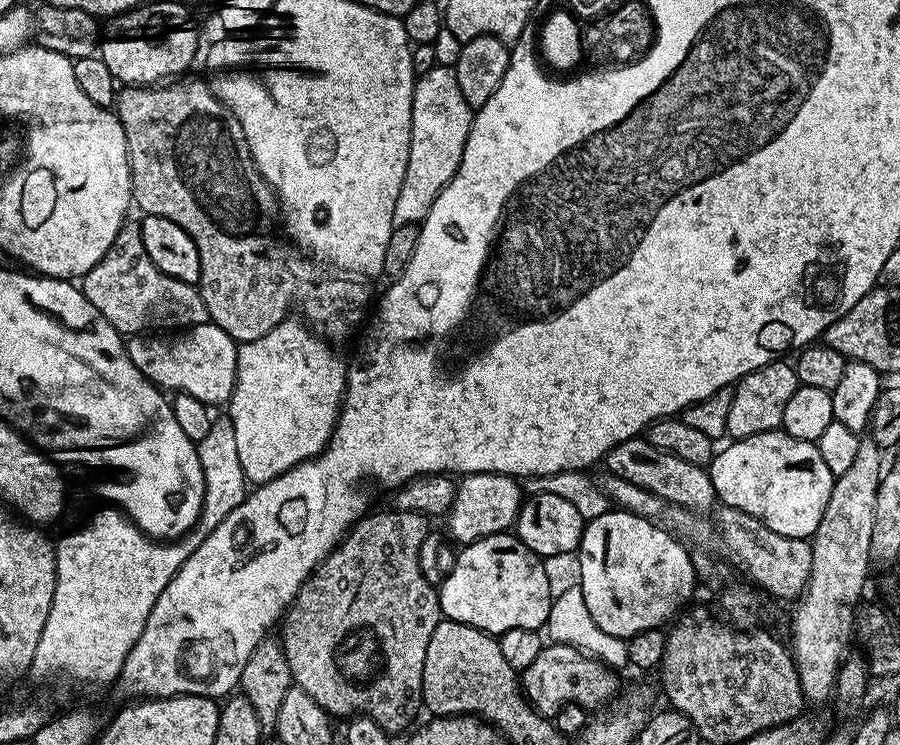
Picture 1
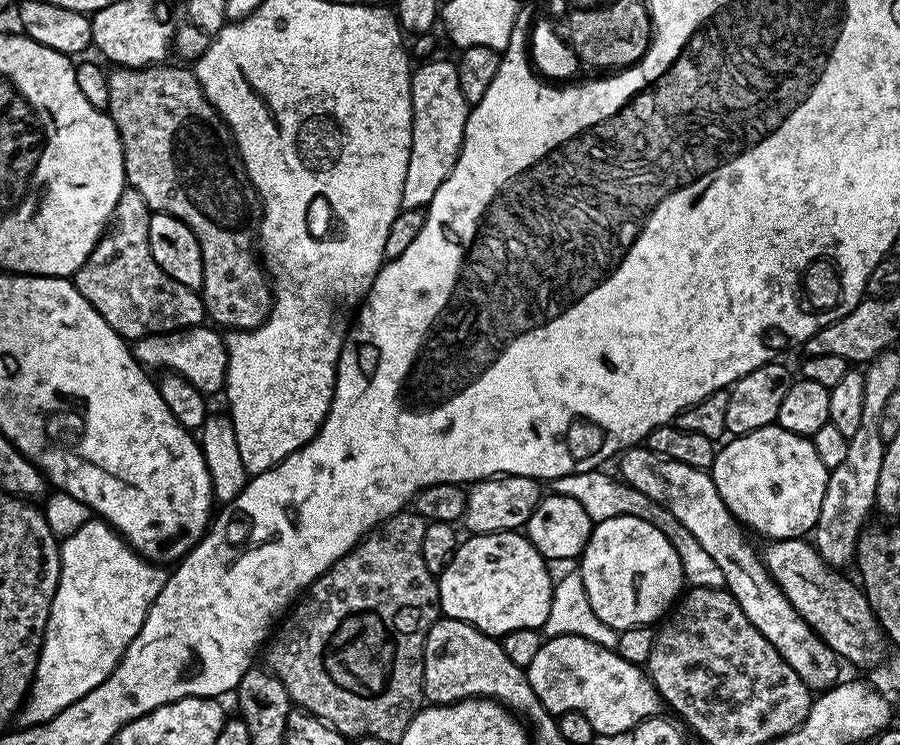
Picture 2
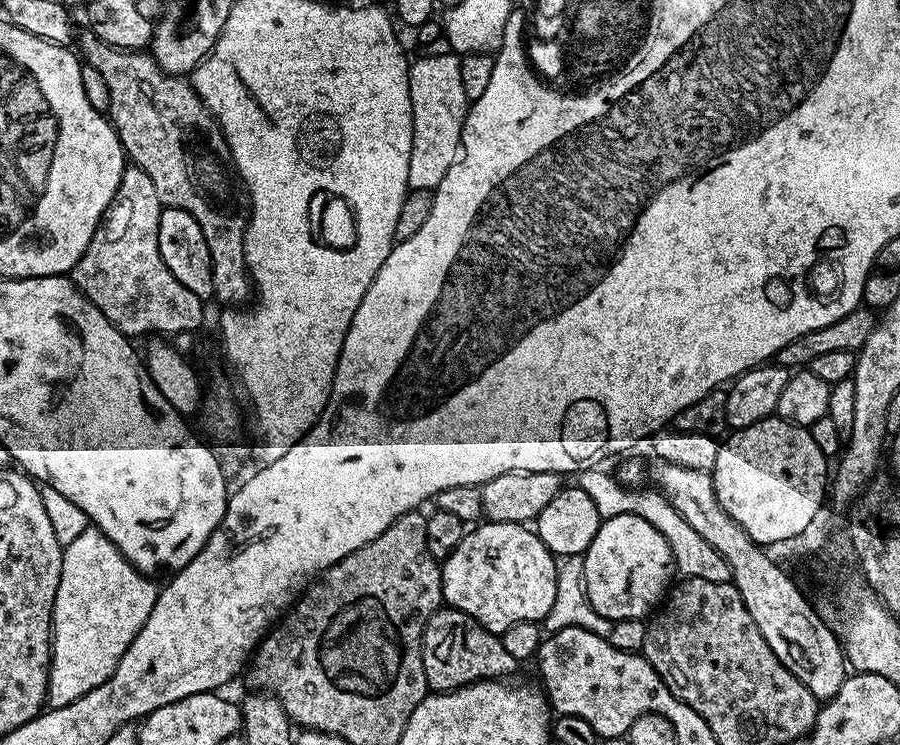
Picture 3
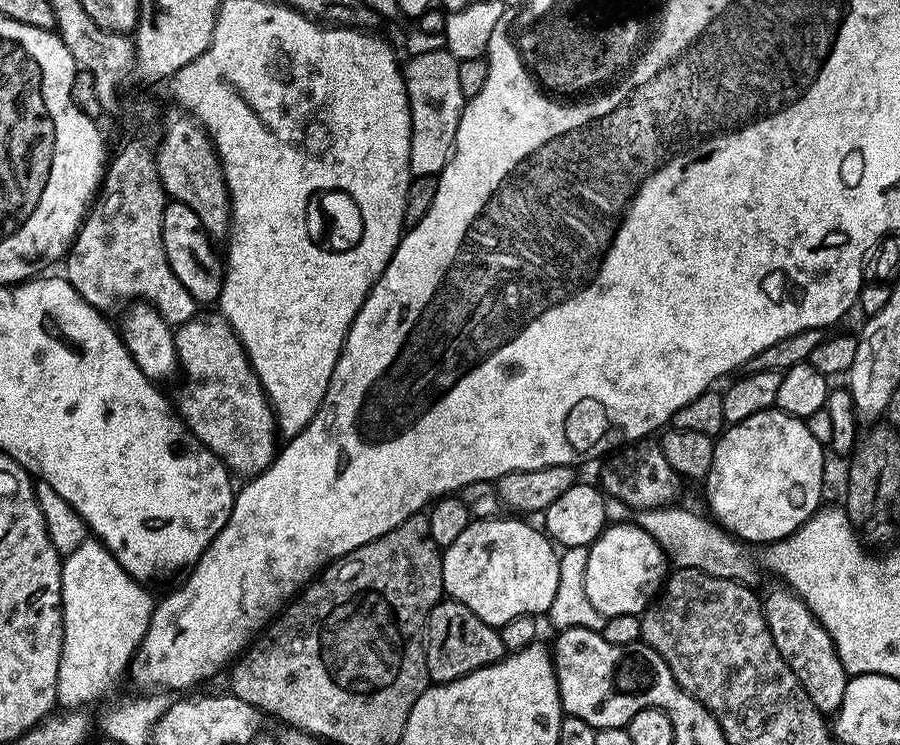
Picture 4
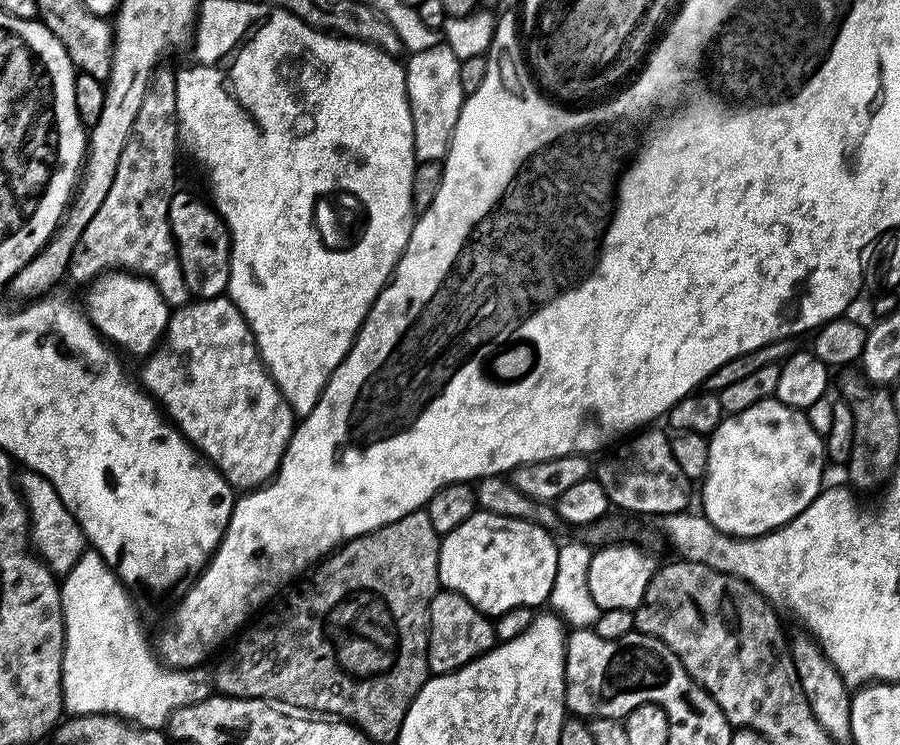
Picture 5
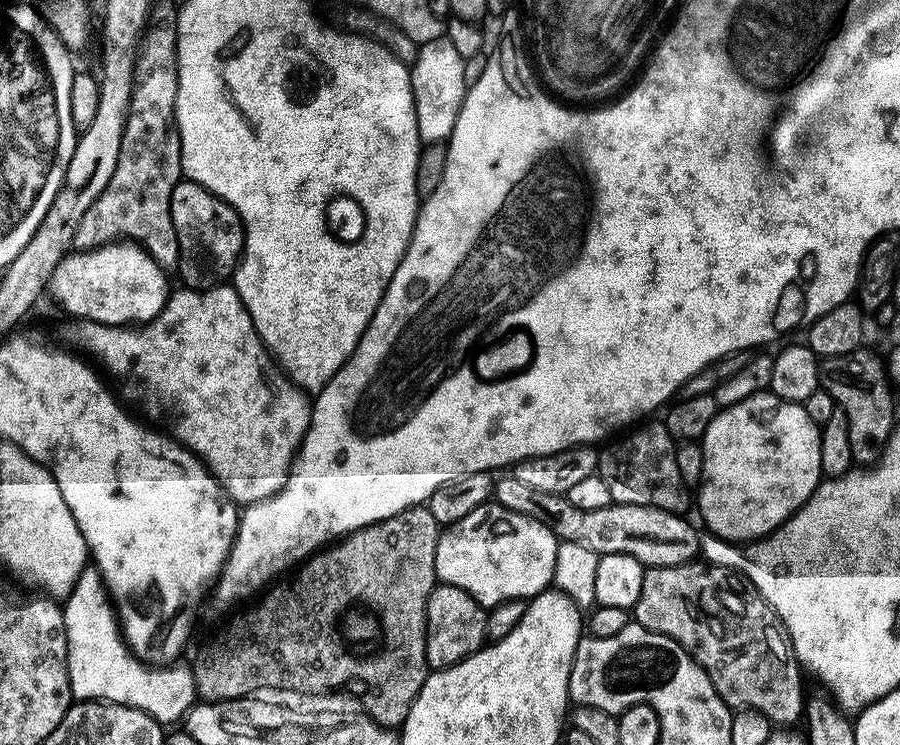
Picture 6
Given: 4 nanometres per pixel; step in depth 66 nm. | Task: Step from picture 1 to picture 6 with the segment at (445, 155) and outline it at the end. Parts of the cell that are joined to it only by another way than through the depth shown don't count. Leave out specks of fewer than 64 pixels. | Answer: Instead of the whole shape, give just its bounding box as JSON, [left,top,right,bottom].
[410,35,464,145]

